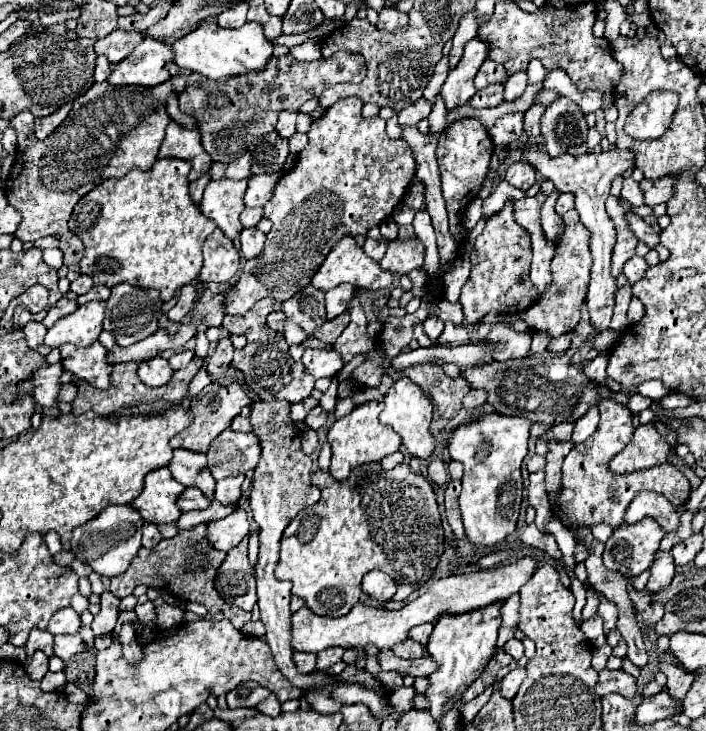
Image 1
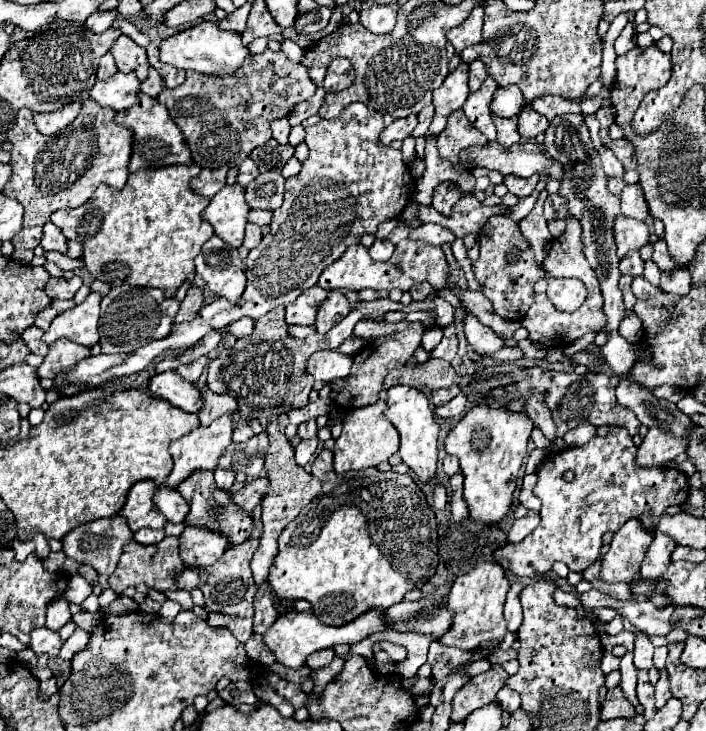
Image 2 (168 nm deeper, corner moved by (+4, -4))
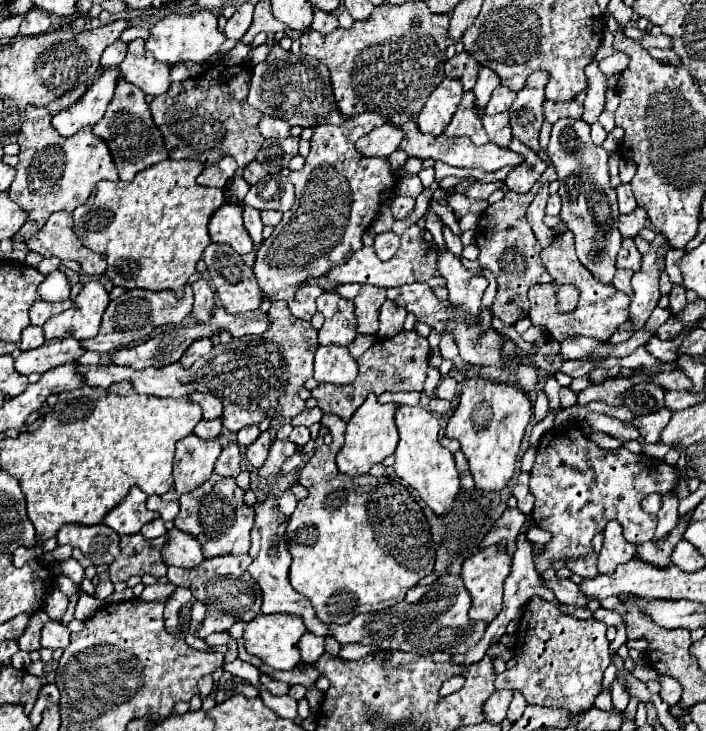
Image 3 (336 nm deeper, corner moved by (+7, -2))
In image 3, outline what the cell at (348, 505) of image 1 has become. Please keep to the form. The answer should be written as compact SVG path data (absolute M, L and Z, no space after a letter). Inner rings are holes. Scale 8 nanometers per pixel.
M324 414L321 424L328 428L333 440L330 445L320 446L320 448L308 458L308 462L304 464L304 468L302 468L302 472L300 472L298 482L300 482L302 486L308 486L308 488L310 488L310 494L308 494L306 500L298 502L296 510L292 512L292 516L290 516L290 520L288 520L288 528L286 528L284 540L286 540L288 550L290 550L290 554L292 554L290 584L294 586L294 590L300 592L300 594L304 594L304 596L312 602L312 606L314 606L314 610L316 610L316 614L318 614L318 618L320 618L322 622L326 622L326 624L348 624L356 614L366 614L366 612L374 612L374 610L384 610L384 608L388 608L388 606L394 606L394 604L402 602L402 598L406 596L406 592L408 592L412 586L416 586L420 578L432 574L432 570L434 570L434 544L430 542L430 526L428 526L428 520L426 520L426 516L424 516L424 512L422 512L422 506L416 502L414 494L412 494L408 488L404 488L404 484L402 484L398 478L394 478L394 480L388 478L388 476L374 478L374 476L370 476L370 474L364 474L364 476L358 476L358 478L350 478L350 476L342 474L342 472L338 470L336 462L334 462L334 454L336 454L344 444L346 422L334 414Z

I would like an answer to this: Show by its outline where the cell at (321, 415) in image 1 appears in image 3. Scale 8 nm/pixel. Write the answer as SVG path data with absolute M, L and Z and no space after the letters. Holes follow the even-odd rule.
M296 426L290 434L290 440L296 444L296 446L304 446L308 440L310 440L310 430L306 426Z

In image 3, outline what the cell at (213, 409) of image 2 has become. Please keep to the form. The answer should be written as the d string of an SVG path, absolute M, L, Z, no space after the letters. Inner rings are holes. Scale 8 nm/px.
M218 416L214 420L200 420L194 434L200 438L216 438L216 436L220 436L220 430L222 430L222 416Z

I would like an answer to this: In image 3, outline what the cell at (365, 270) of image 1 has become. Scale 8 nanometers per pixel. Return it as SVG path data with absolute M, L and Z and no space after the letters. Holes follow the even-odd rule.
M416 224L410 226L404 236L402 236L402 244L398 248L398 252L394 254L394 258L382 262L376 252L368 246L360 248L358 254L354 254L354 258L350 258L346 264L342 266L334 266L334 270L330 270L326 274L326 278L332 284L346 284L346 282L358 282L358 284L372 284L372 286L382 286L382 288L390 288L390 286L402 286L402 284L412 284L412 282L426 282L430 288L436 286L446 286L446 278L442 278L442 274L438 274L438 248L436 242L432 238L432 234L426 228L418 228Z

